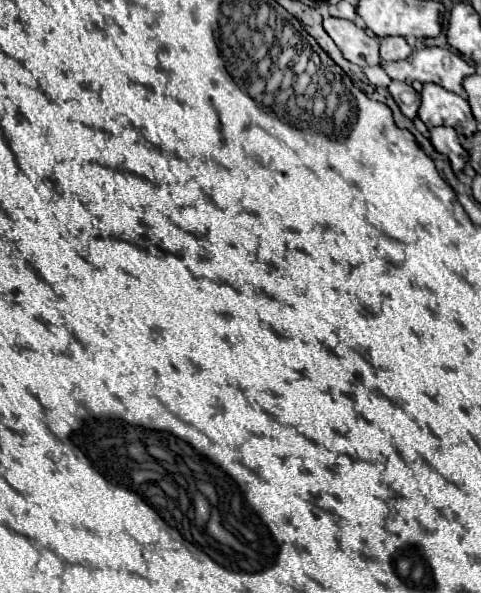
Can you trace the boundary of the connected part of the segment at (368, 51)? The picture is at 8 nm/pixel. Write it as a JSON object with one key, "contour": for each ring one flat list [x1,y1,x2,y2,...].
{"contour":[[325,18,323,28,333,38,333,42,341,48,343,56,349,62,363,66,363,68,381,64,379,42,375,38,367,36,367,32,363,28,359,28,357,24,353,24,351,20]]}

